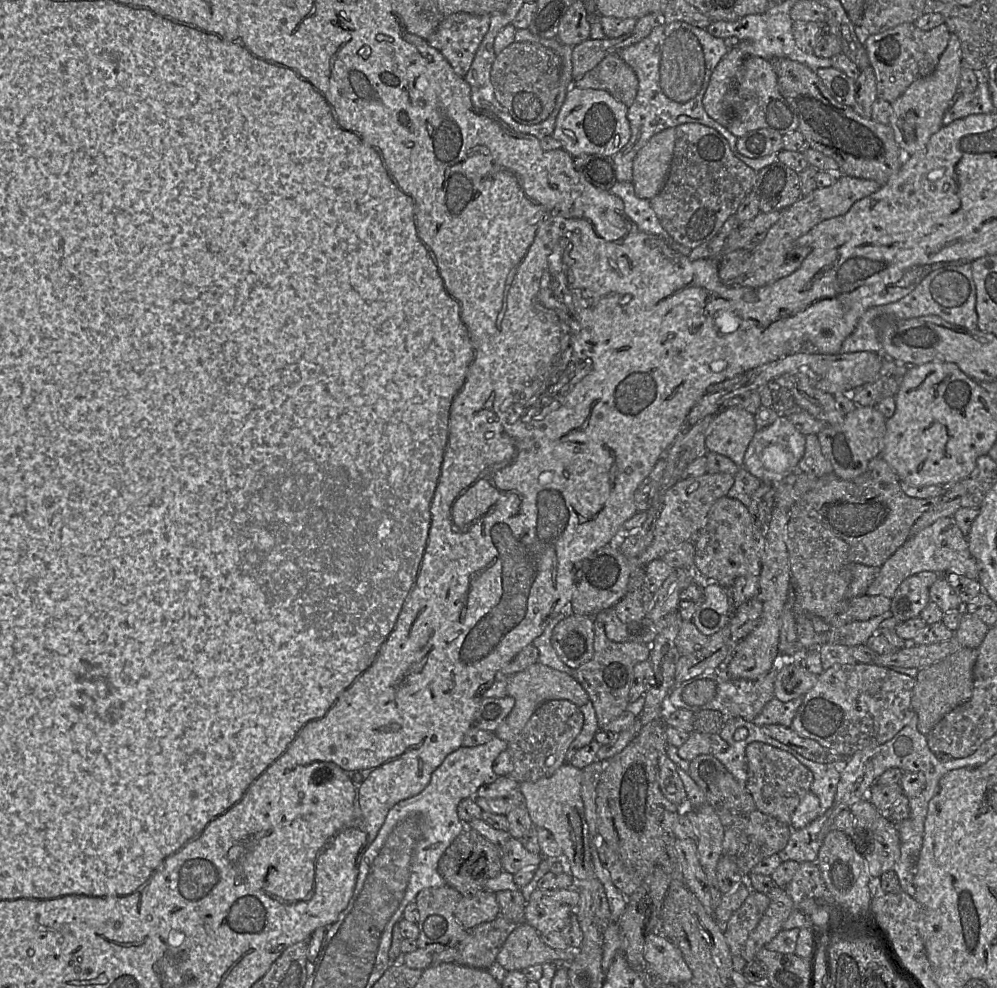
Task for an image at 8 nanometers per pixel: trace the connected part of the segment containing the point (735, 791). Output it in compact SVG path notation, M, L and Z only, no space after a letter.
M700 755L690 762L688 771L692 780L702 789L706 802L719 817L724 829L722 856L737 864L743 876L762 860L782 851L790 838L792 828L776 818L761 812L746 786L740 784L713 755Z

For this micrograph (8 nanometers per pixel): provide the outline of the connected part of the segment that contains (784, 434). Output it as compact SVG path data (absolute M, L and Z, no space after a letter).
M780 415L774 423L756 431L745 453L742 467L763 483L777 485L785 477L798 471L805 445L806 436L786 416Z

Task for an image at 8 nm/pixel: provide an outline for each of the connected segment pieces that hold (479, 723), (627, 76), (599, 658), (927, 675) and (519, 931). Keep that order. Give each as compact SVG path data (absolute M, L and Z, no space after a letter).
M510 696L503 698L483 698L475 713L472 727L494 733L511 712L514 705L515 700Z
M612 53L573 85L581 89L605 90L629 108L637 95L638 78L618 53Z
M601 620L594 621L594 655L591 660L576 669L573 676L587 692L596 712L600 729L627 710L629 692L633 680L635 664L649 660L650 646L627 641L617 643L611 641L605 633L605 625Z
M962 648L937 664L919 670L912 696L912 707L918 717L918 730L927 735L951 711L973 696L973 669L978 649Z
M527 923L519 924L502 945L496 961L506 971L522 971L544 963L568 964L577 950L552 949L541 940L541 934Z

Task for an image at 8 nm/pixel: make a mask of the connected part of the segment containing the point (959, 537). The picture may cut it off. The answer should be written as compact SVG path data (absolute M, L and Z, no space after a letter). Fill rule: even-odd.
M954 517L935 521L909 539L879 569L878 575L866 591L868 596L882 595L892 599L901 583L910 576L923 571L939 575L962 575L979 580L978 563L969 550L968 539L963 535Z

